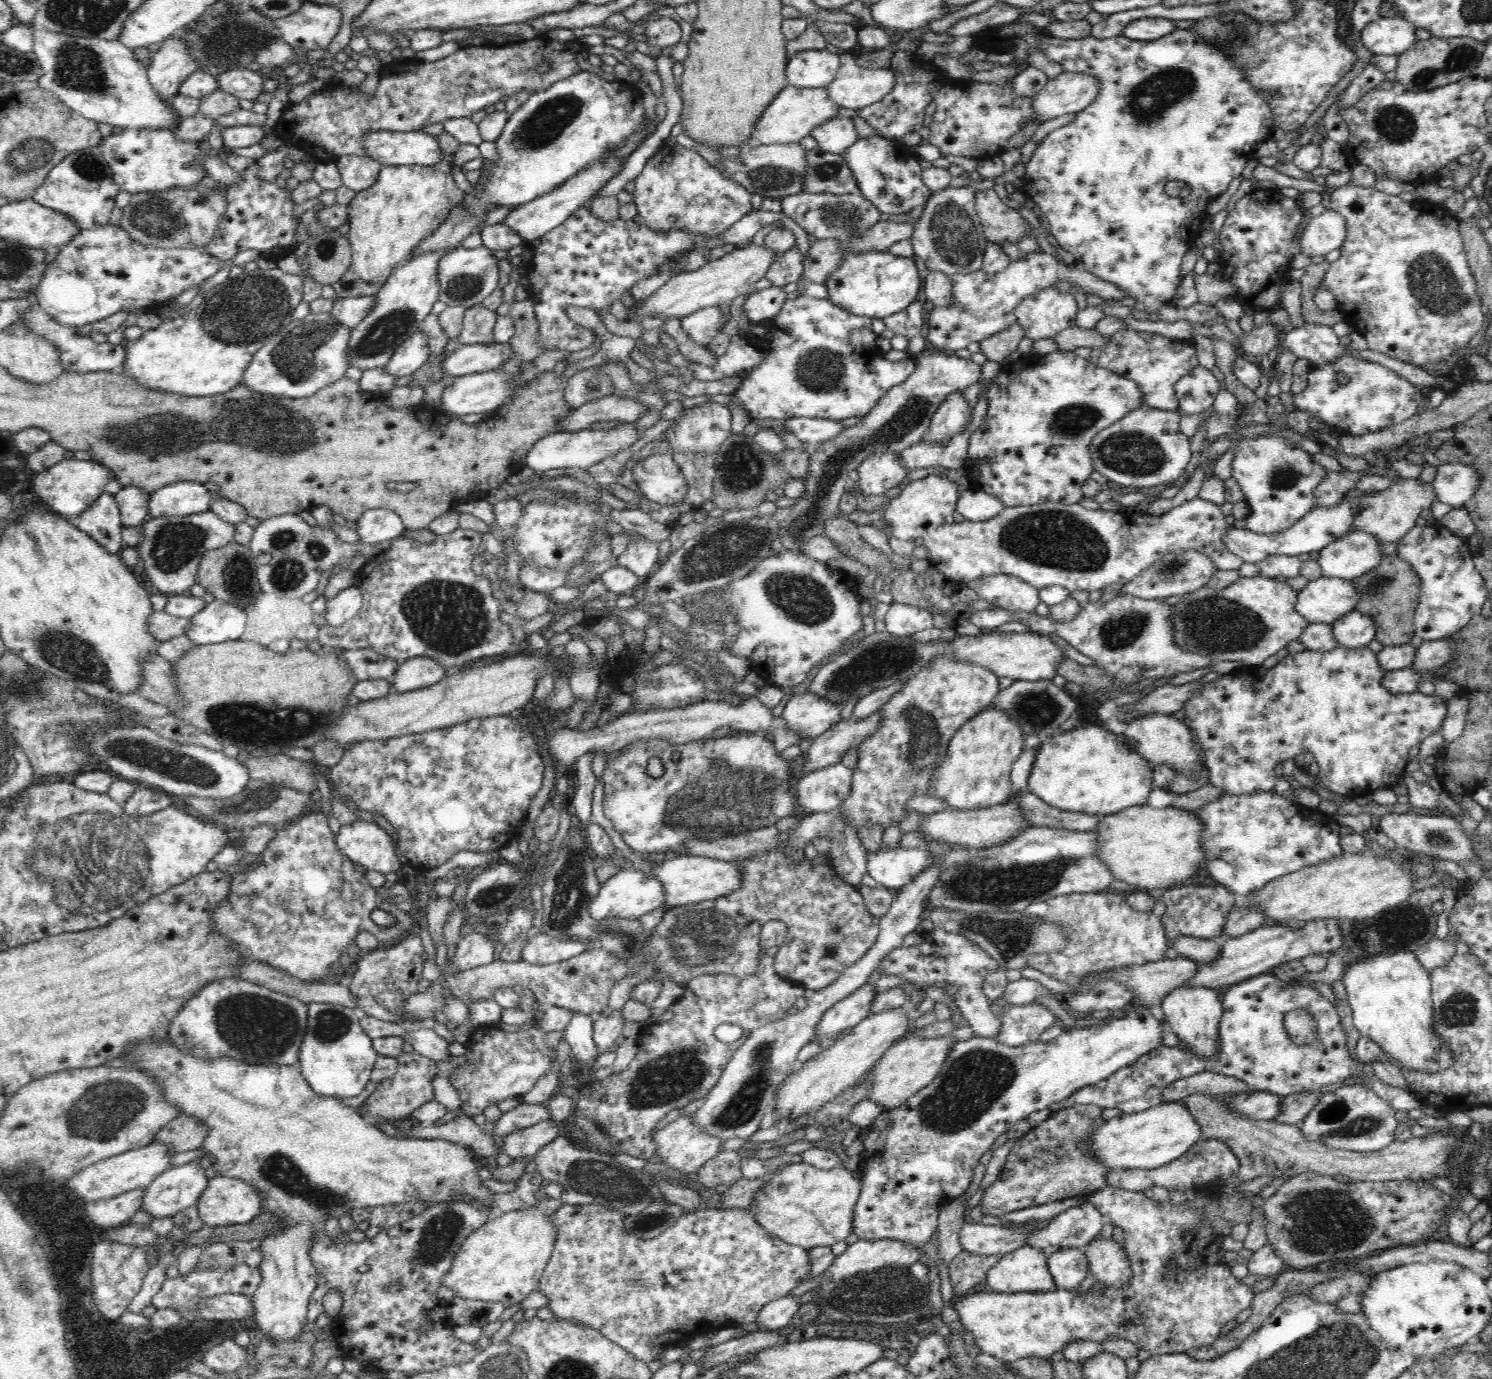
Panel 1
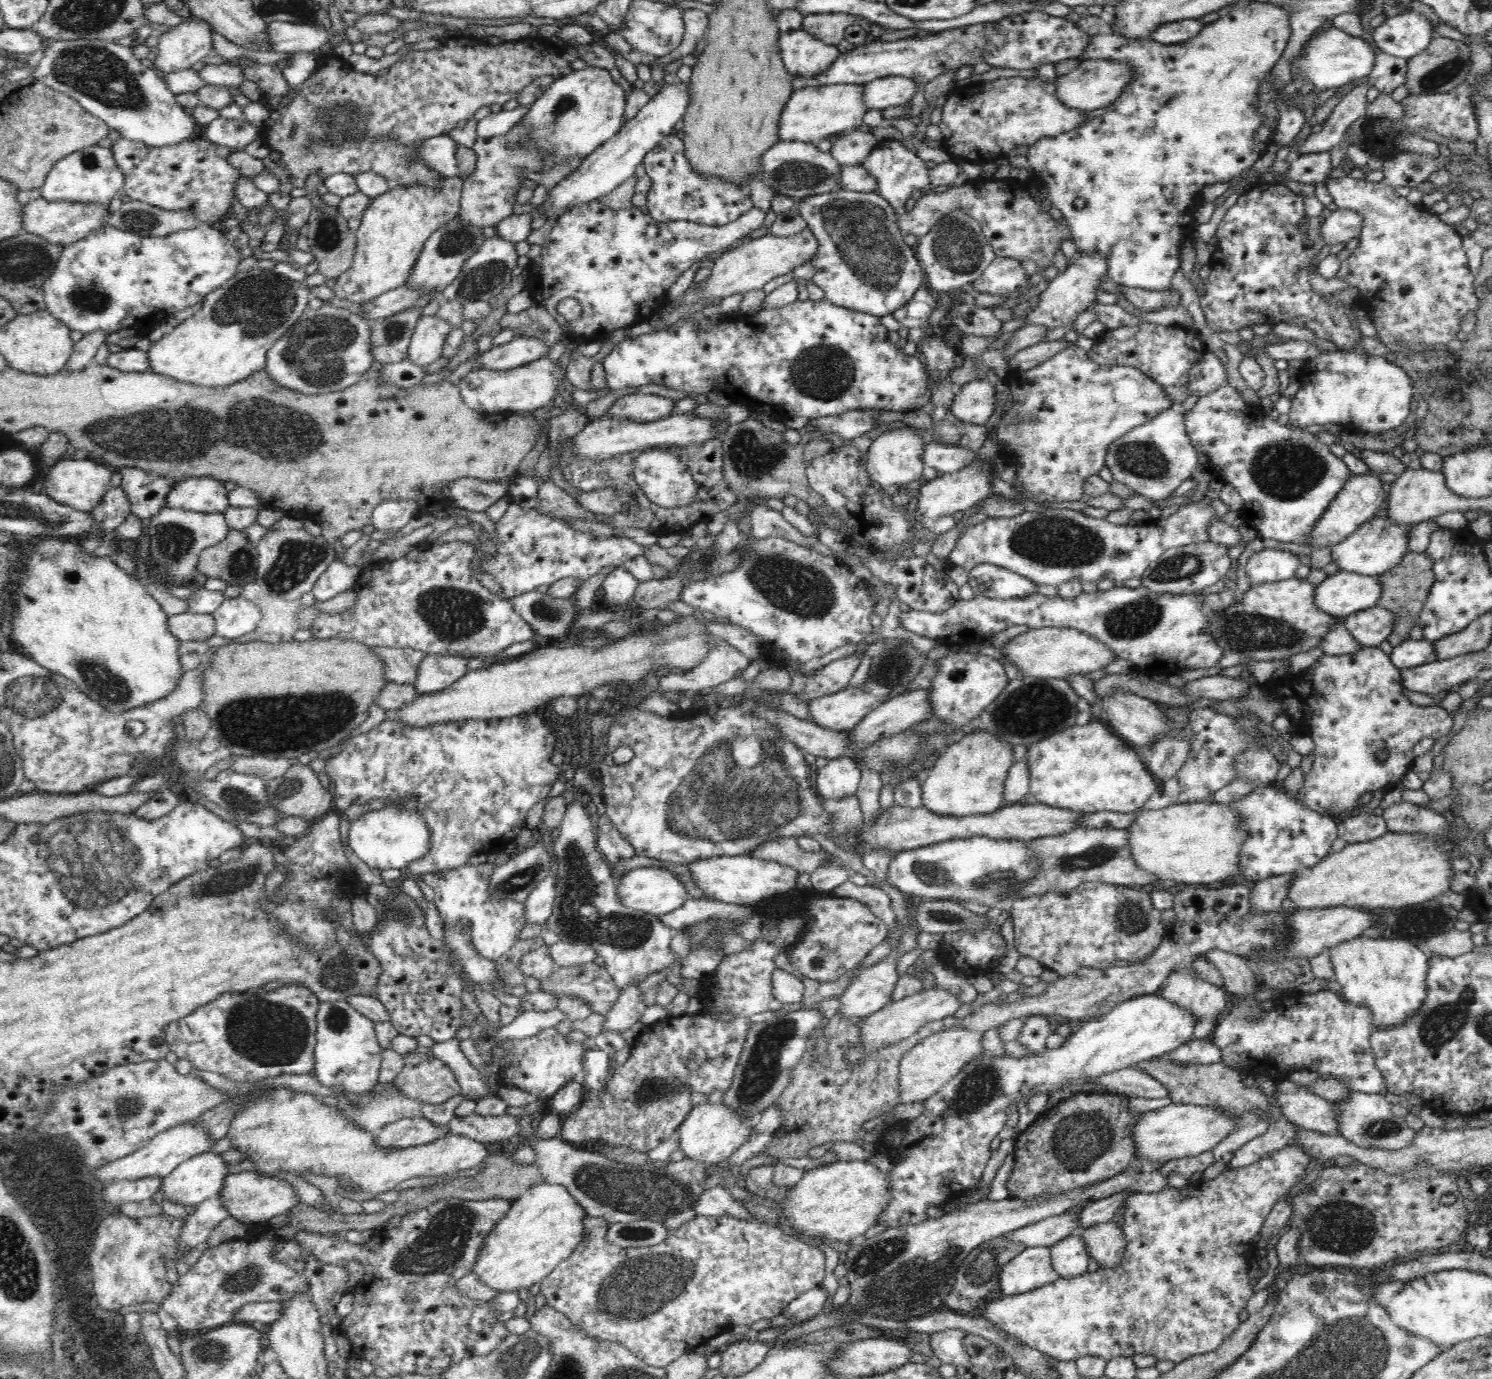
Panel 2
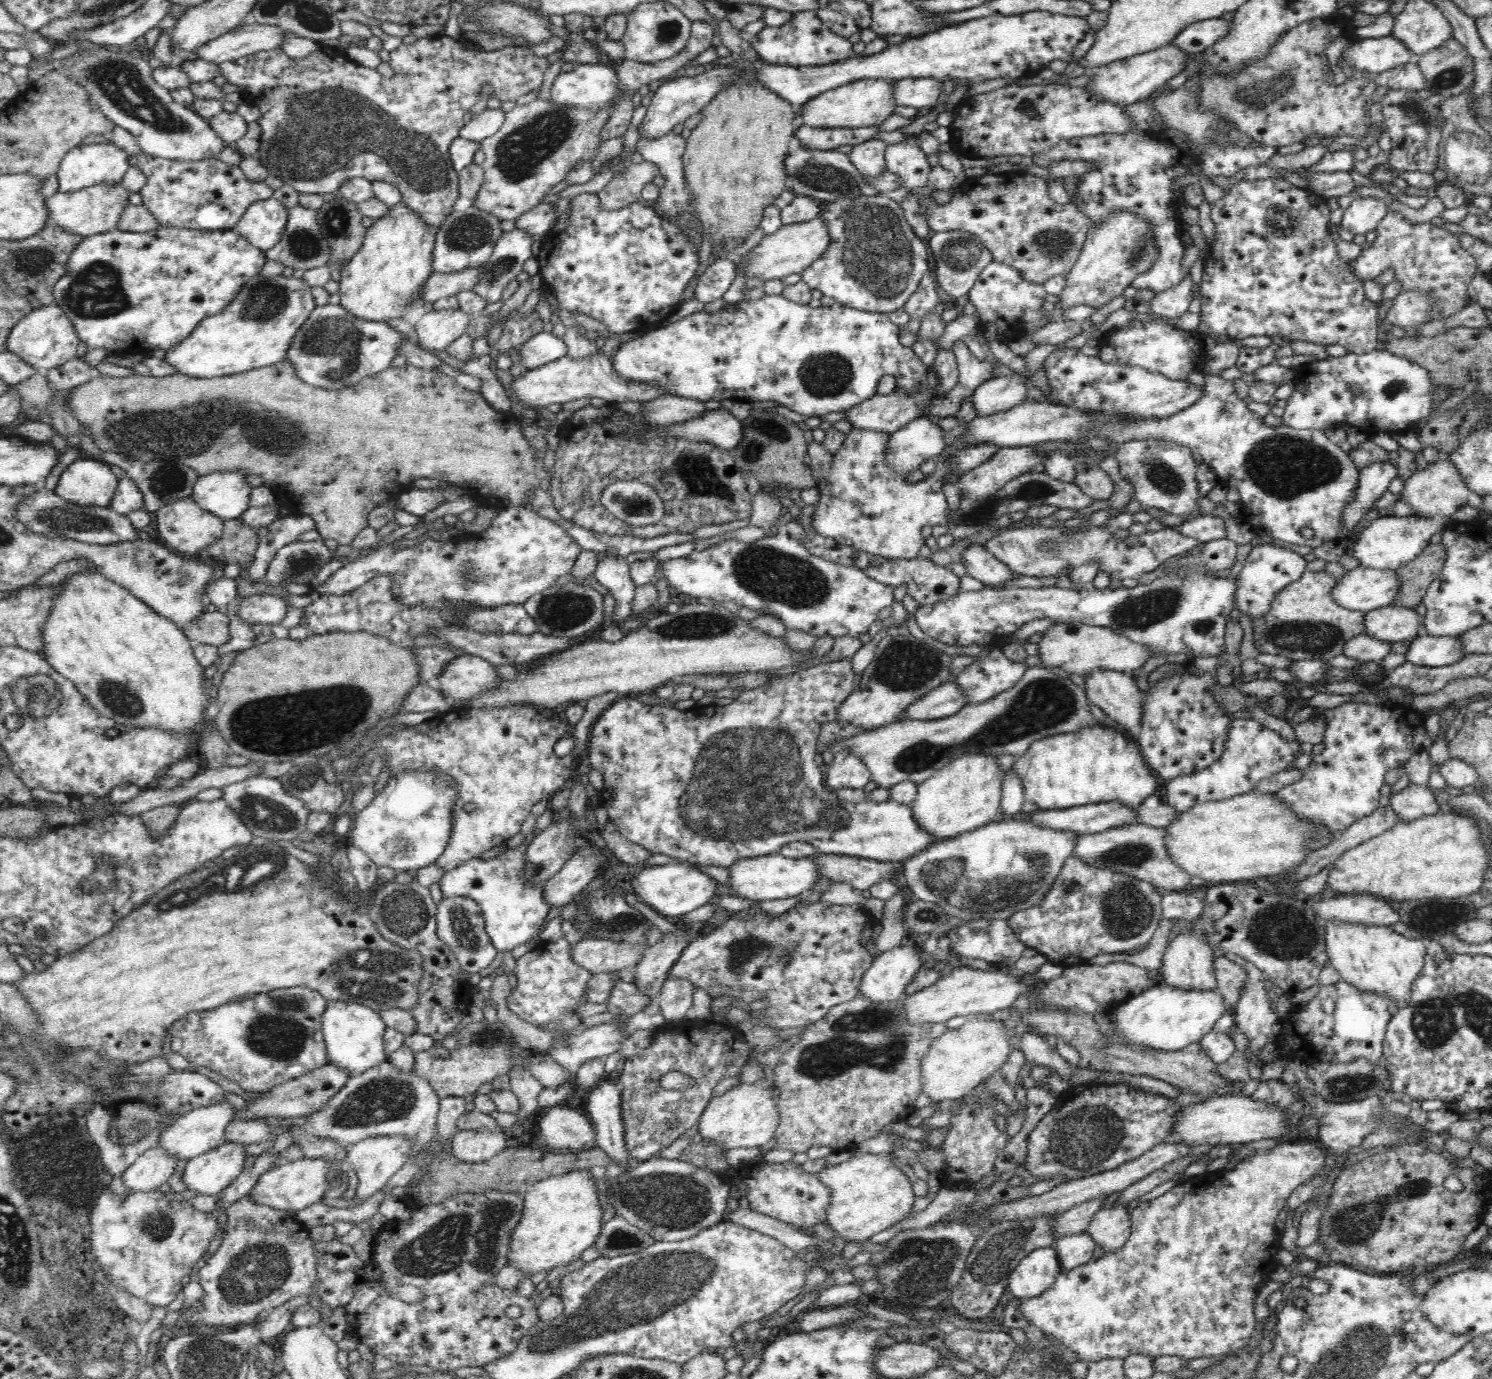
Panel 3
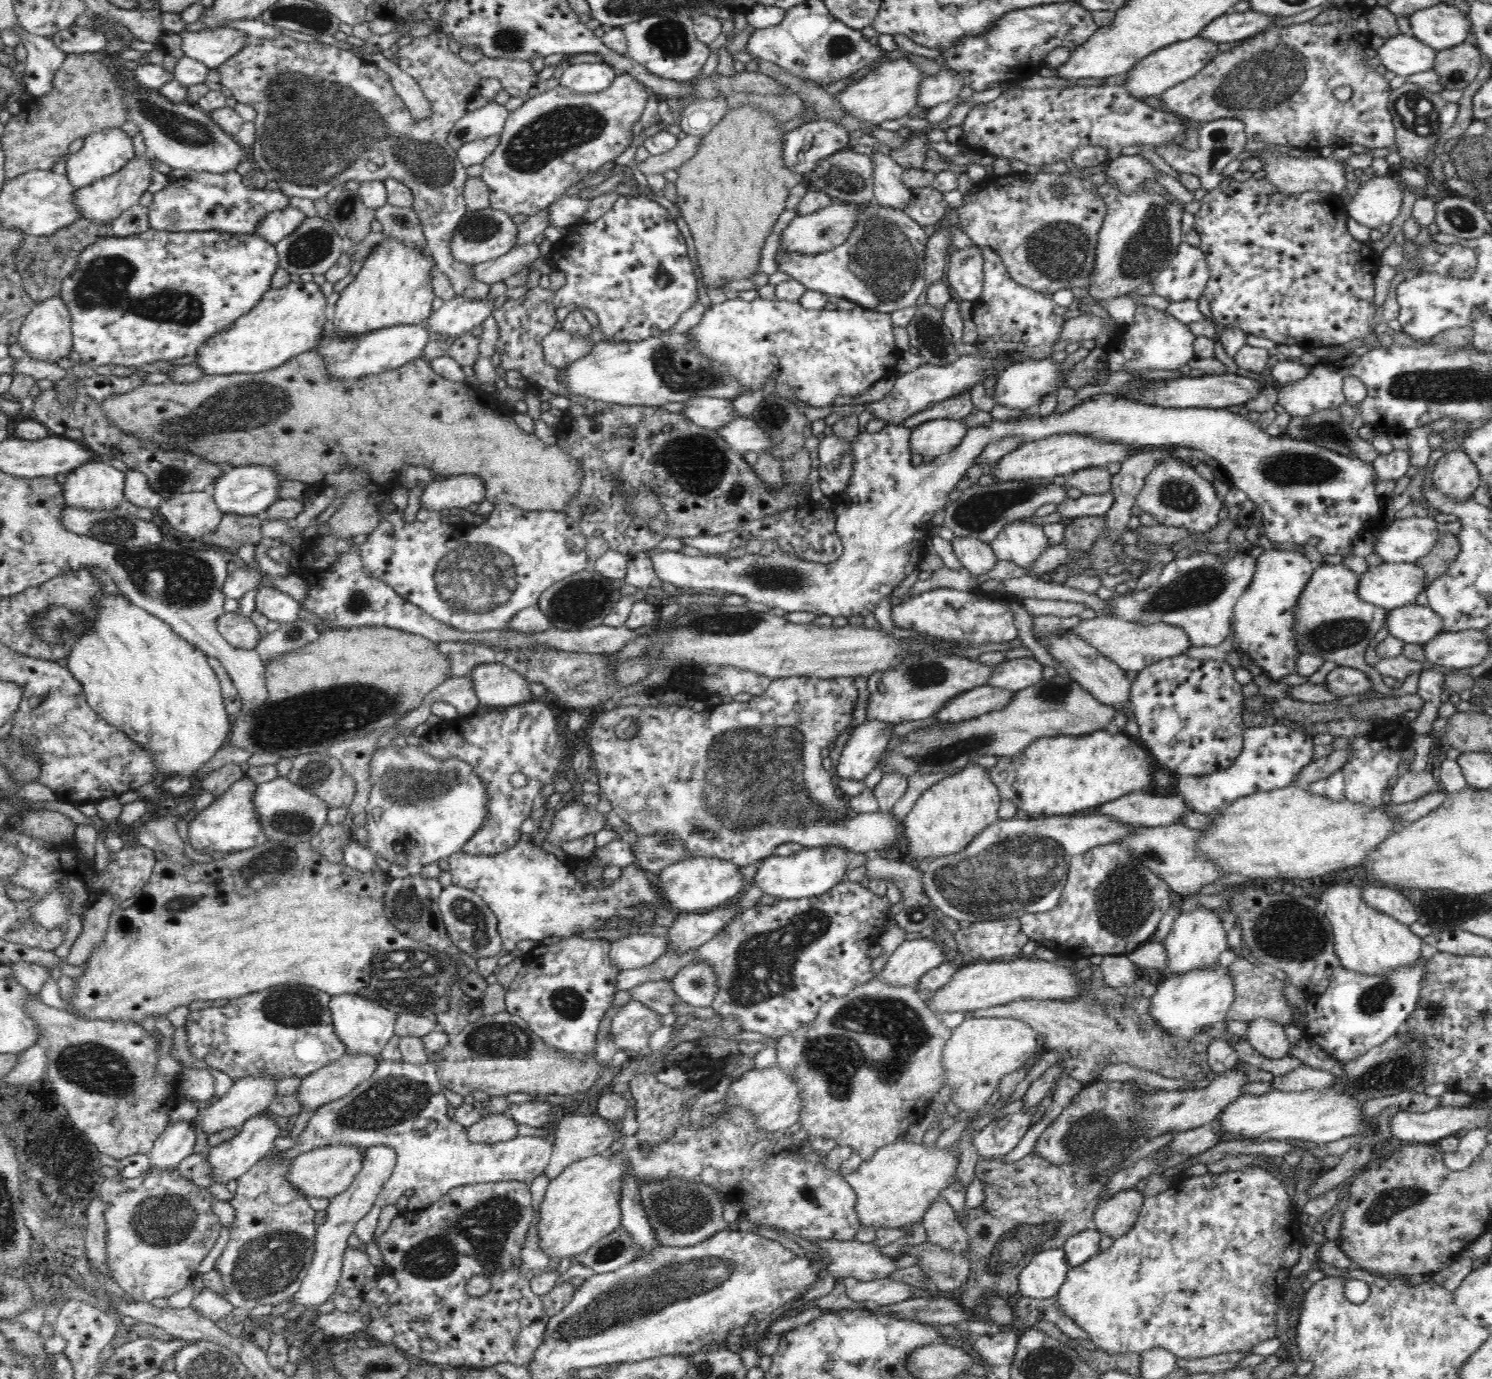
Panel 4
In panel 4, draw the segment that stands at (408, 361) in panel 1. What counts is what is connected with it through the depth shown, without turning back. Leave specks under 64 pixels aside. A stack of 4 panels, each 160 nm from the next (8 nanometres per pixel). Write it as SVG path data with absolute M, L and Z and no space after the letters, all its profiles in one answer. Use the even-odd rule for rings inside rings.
M455 296L423 322L428 333L438 333L442 337L453 337L471 333L473 328L480 326L493 314L494 297L469 300L463 296Z

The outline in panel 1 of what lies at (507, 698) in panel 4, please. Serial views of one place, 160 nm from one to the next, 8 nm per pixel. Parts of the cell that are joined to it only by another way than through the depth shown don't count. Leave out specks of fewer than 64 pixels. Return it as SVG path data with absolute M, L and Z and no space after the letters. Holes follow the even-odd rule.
M426 656L406 659L390 679L392 692L415 691L436 684L446 676L445 669L446 666Z

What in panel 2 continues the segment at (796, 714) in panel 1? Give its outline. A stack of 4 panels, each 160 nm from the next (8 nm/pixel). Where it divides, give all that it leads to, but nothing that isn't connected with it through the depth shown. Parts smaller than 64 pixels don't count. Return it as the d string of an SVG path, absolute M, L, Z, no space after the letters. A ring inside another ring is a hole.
M902 640L901 645L885 648L879 655L872 657L871 667L865 683L860 687L848 687L834 694L812 699L808 703L808 712L812 720L822 728L834 731L849 731L864 720L880 704L892 697L907 692L908 683L917 677L918 671L928 662L926 658L932 654L923 654L912 647L908 640Z

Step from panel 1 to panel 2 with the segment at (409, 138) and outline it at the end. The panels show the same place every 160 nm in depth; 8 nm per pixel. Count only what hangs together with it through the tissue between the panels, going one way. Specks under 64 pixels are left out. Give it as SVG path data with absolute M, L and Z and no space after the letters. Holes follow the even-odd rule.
M440 135L420 143L415 153L423 162L423 166L427 165L444 177L460 177L460 169L455 157L457 146L453 138Z

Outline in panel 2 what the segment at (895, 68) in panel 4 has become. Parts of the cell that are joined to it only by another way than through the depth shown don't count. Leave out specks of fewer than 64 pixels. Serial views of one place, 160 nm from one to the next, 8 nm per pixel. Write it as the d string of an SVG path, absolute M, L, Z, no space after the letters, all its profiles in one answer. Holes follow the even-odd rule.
M829 84L824 85L823 87L794 89L780 115L780 141L800 141L810 143L814 142L814 140L824 139L828 136L834 136L840 132L850 130L850 128L864 125L864 114L868 111L868 108L861 99L862 95L862 84Z

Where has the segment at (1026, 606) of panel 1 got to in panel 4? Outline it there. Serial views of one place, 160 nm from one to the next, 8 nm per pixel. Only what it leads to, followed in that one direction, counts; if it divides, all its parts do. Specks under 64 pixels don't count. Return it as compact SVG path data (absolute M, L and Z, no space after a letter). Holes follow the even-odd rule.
M956 536L951 543L954 554L973 577L988 574L998 562L993 548L974 536Z

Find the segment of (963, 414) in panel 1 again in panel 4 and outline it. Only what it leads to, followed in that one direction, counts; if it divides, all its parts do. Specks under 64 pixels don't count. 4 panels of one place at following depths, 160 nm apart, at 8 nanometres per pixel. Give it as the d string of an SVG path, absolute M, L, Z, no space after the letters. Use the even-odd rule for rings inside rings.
M1048 358L1040 361L1023 361L1009 366L997 379L996 386L994 386L993 399L996 405L1020 410L1039 405L1045 396L1058 392L1057 384L1060 381L1057 381L1057 378L1062 376L1059 365L1052 358Z

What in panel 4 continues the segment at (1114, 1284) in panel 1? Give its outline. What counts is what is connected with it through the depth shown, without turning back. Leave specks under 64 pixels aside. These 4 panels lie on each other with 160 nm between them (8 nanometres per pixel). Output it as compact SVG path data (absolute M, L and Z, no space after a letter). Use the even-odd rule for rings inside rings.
M1125 1189L1122 1192L1116 1192L1112 1198L1100 1201L1095 1208L1093 1214L1092 1226L1100 1232L1104 1232L1106 1236L1116 1239L1124 1236L1137 1221L1140 1209L1142 1208L1144 1197L1140 1191L1136 1189Z

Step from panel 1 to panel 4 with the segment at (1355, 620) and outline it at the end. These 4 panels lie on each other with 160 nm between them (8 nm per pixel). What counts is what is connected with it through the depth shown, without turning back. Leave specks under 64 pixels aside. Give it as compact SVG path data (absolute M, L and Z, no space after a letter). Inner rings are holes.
M1406 604L1390 609L1385 616L1390 635L1405 644L1424 644L1443 632L1442 617L1430 606Z

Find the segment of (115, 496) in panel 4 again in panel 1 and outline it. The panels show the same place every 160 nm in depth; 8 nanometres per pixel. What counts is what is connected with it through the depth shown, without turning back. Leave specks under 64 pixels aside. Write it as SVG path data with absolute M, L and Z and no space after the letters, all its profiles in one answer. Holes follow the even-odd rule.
M62 460L58 464L48 468L45 472L34 476L33 489L41 500L52 508L53 512L63 516L72 517L82 514L87 508L96 502L96 499L106 490L106 484L113 475L109 469L99 463L86 460Z

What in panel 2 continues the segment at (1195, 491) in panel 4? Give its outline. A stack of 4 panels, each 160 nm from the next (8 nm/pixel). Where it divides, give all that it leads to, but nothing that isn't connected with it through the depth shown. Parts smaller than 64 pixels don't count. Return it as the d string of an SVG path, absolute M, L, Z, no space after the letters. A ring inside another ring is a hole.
M1168 408L1110 443L1105 464L1114 480L1152 501L1168 498L1200 466L1196 447L1192 445L1185 426L1182 410Z

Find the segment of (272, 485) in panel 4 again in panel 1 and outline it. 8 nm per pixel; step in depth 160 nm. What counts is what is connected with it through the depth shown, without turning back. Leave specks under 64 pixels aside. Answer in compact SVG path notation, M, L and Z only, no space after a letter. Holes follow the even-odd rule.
M182 481L156 489L150 493L150 518L186 516L209 510L210 491L198 482Z

